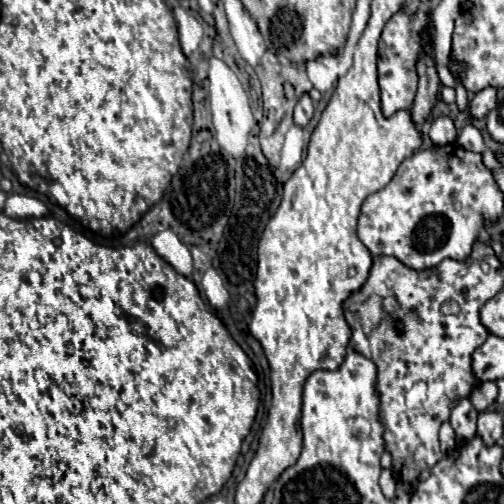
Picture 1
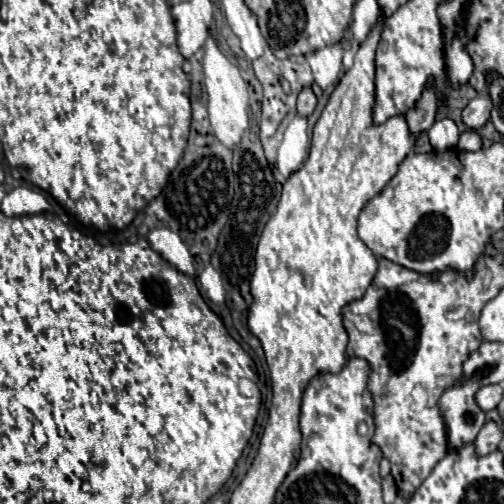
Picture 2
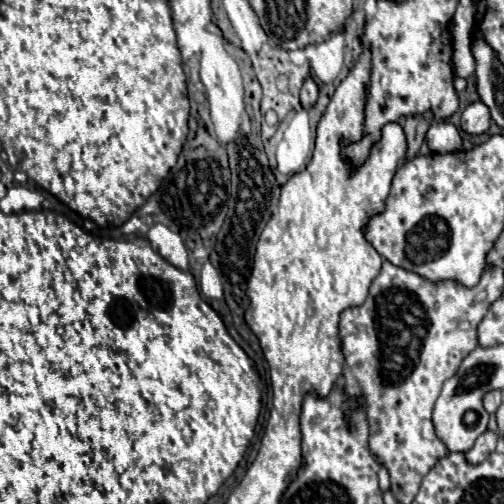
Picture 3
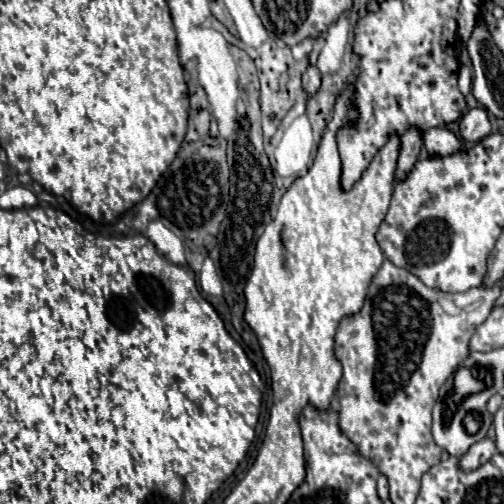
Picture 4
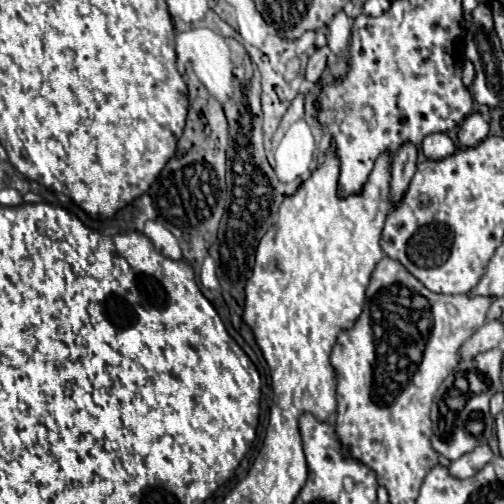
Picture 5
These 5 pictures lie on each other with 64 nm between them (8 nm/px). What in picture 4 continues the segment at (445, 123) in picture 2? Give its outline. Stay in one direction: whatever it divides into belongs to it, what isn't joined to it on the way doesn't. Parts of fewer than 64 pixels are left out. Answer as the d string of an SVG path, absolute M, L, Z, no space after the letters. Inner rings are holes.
M430 128L424 132L424 146L430 156L450 156L462 148L462 142L448 128Z

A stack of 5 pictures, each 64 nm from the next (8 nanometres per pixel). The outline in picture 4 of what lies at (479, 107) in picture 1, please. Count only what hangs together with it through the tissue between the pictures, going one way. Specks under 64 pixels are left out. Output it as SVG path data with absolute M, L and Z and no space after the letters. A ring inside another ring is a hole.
M472 108L460 118L460 138L464 142L480 142L490 134L490 120L484 108Z

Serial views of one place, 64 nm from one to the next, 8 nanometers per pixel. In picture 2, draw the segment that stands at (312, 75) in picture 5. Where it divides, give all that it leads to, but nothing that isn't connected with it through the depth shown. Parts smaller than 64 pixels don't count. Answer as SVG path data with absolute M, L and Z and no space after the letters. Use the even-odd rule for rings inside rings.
M304 88L300 94L298 94L298 112L302 116L310 116L316 108L316 94L312 92L312 88Z

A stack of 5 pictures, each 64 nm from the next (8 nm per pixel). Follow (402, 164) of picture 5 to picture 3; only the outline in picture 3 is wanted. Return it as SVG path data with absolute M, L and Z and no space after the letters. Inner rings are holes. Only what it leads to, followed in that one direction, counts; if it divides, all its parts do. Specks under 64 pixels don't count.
M430 114L416 116L416 118L414 116L412 118L406 118L406 122L404 122L404 134L406 134L406 142L408 142L408 152L406 152L406 158L408 160L418 154L418 150L420 150L420 146L424 142L426 130L432 124L430 118L432 118Z

